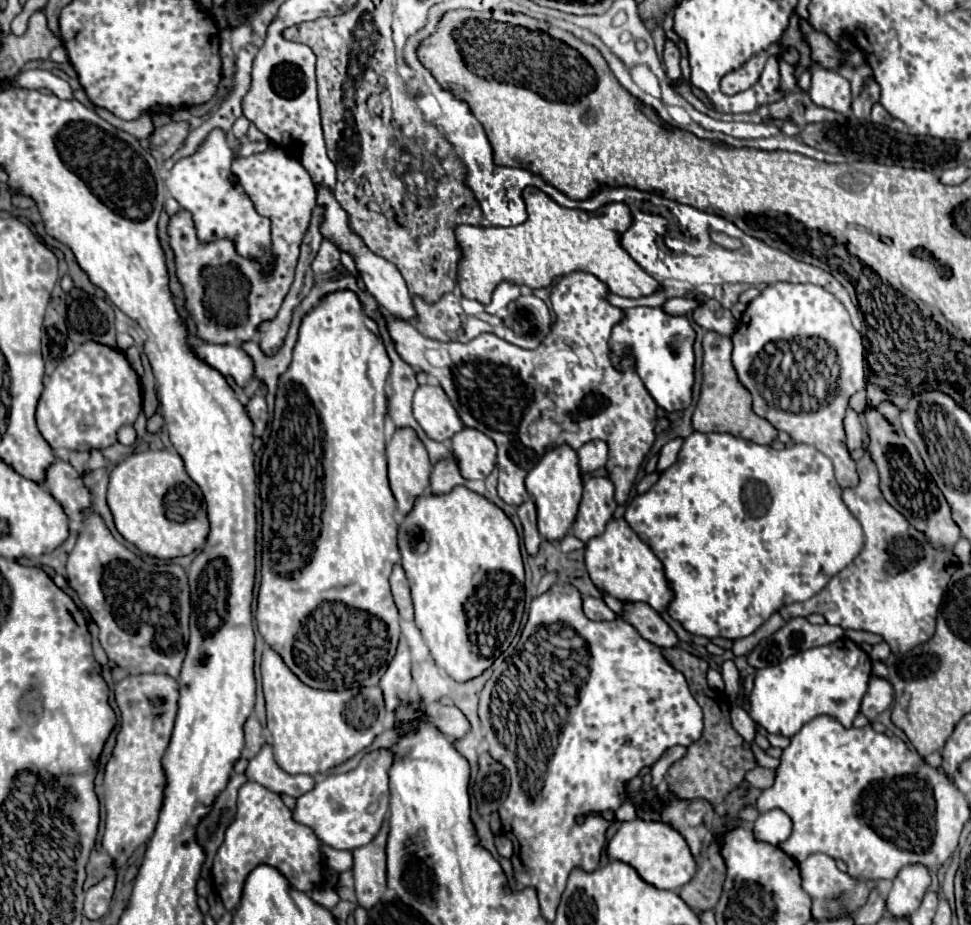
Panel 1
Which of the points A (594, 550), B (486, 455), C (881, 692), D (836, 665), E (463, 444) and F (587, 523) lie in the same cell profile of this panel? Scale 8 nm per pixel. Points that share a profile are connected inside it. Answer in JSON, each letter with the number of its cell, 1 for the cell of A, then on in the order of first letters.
{"A":1,"B":2,"C":3,"D":4,"E":2,"F":5}

